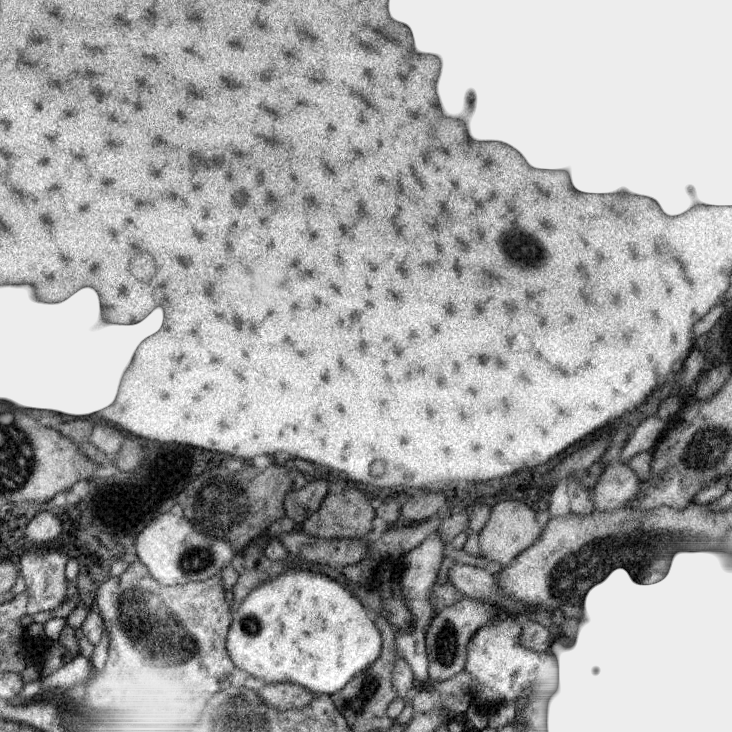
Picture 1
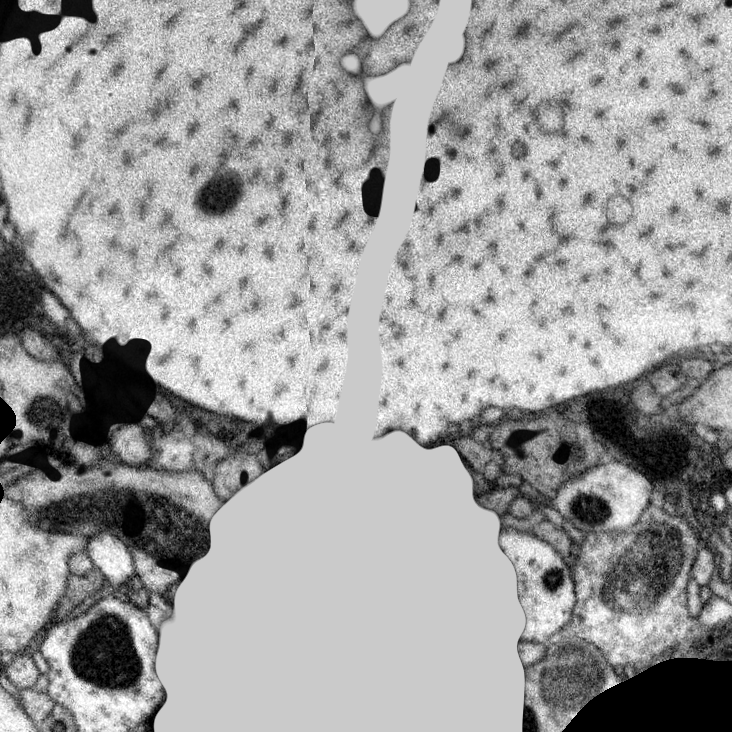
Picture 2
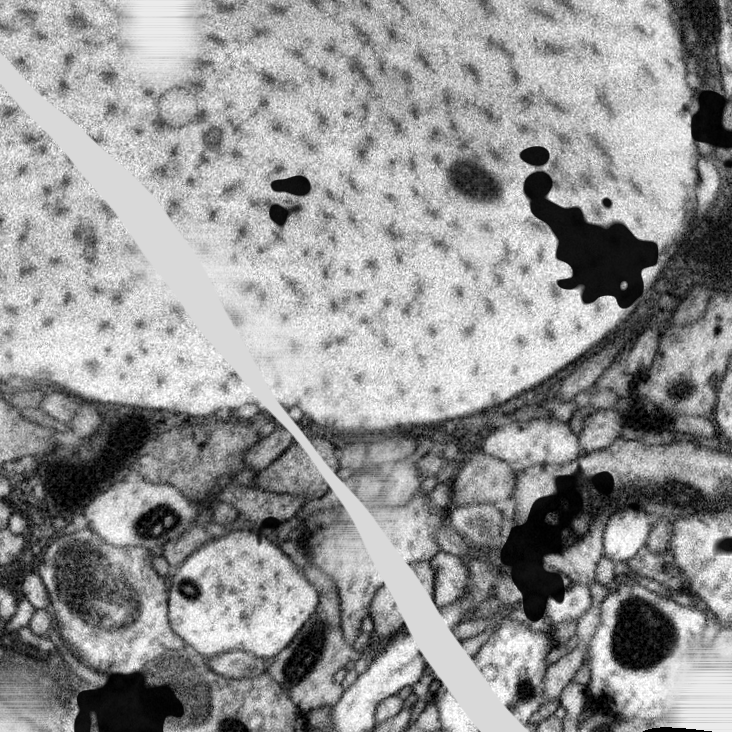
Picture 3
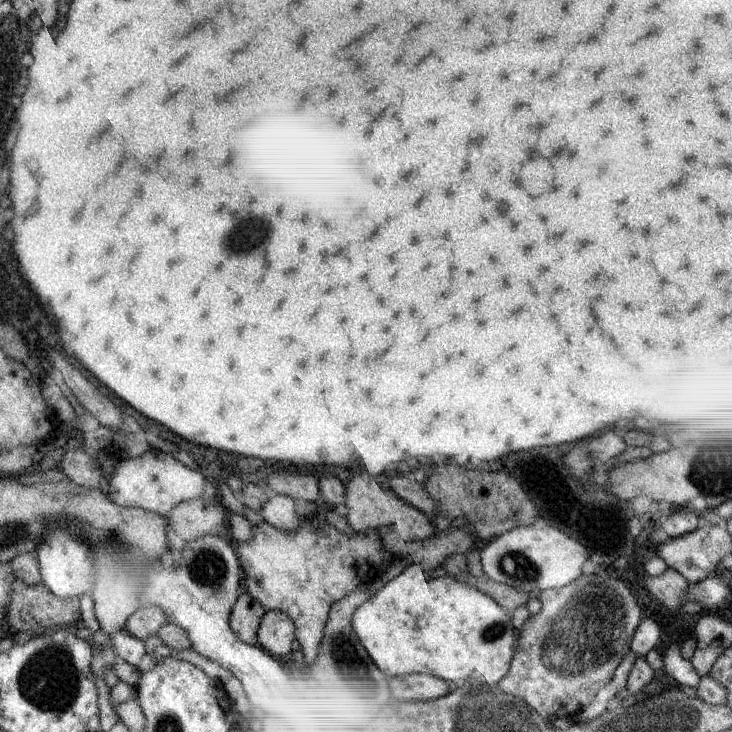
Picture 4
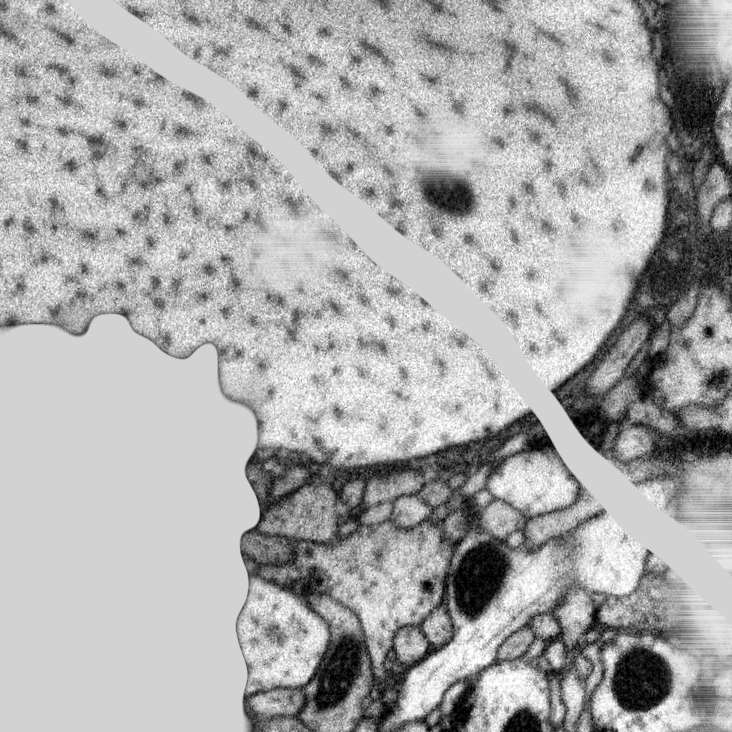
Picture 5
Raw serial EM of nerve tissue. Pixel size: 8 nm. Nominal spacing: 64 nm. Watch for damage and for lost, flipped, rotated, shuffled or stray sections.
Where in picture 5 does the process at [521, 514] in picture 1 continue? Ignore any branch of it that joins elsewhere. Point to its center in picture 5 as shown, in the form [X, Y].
[499, 520]

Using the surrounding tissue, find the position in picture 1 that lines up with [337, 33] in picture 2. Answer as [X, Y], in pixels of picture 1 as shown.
[371, 75]

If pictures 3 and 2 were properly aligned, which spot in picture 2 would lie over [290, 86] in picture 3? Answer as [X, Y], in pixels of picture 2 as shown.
[447, 111]

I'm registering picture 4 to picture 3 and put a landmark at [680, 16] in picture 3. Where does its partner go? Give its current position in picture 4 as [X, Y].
[16, 57]

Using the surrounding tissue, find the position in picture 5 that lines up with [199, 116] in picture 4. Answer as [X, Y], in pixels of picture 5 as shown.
[500, 80]

